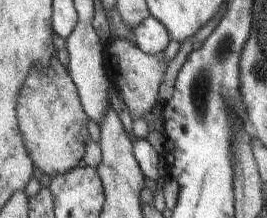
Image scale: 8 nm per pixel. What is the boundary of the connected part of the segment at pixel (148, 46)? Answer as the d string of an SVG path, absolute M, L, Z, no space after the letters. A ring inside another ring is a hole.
M150 16L135 27L136 47L145 54L164 53L171 42L169 31L156 19Z

